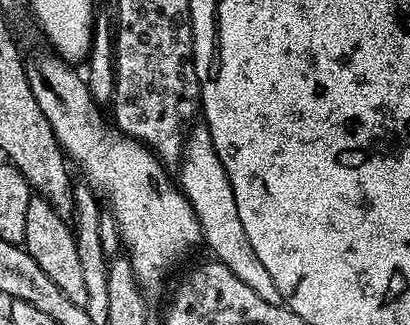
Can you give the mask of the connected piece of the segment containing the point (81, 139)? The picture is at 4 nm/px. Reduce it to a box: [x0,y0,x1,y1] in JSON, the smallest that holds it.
[22,37,201,291]

